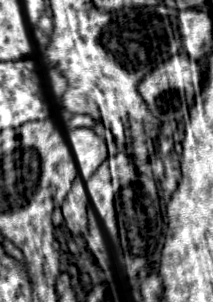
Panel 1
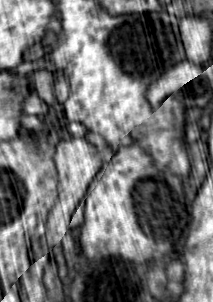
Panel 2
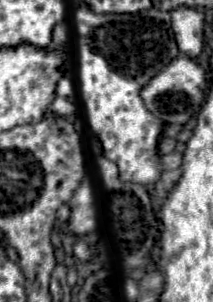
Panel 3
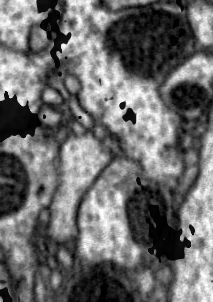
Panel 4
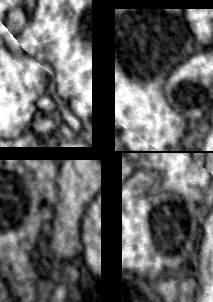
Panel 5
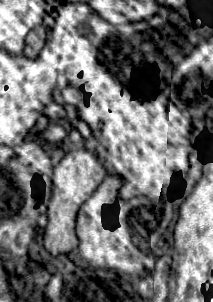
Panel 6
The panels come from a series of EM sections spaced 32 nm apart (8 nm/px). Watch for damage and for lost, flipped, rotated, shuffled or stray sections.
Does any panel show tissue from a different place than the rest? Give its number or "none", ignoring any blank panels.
none

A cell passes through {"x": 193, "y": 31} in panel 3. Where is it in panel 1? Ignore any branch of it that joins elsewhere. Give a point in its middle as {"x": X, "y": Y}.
{"x": 197, "y": 31}

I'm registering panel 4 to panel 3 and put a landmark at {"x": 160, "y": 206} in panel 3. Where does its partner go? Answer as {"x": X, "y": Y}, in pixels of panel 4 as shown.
{"x": 180, "y": 203}

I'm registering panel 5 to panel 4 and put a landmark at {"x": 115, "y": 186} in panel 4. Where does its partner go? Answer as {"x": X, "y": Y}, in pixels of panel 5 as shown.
{"x": 139, "y": 196}

